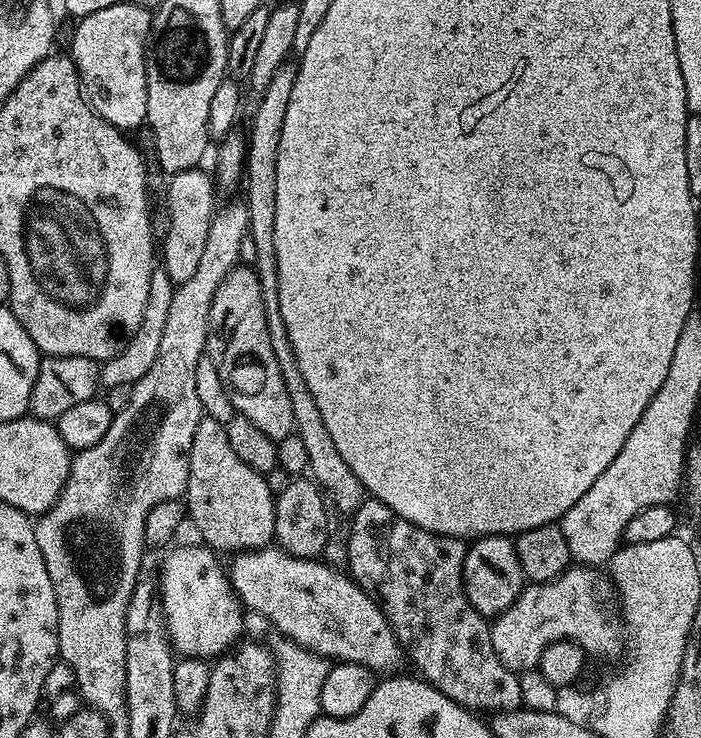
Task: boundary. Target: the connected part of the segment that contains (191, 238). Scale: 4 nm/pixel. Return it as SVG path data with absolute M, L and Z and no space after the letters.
M197 166L190 170L173 172L166 184L166 203L168 217L170 218L170 230L162 241L162 248L164 248L162 270L176 286L186 282L186 278L192 277L194 270L198 270L198 261L202 259L202 249L206 247L206 234L210 234L210 222L216 208L217 200L212 190L212 188L214 189L213 177L207 171L204 173L202 169L203 167Z

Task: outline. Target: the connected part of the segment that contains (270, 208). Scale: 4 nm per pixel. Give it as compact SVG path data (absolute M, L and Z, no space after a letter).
M285 62L274 70L274 78L270 78L270 86L266 86L266 94L262 102L251 113L252 130L247 131L247 153L244 162L242 179L242 199L248 207L248 236L254 238L255 259L251 267L256 270L256 277L262 286L262 302L266 306L266 326L270 330L270 346L274 350L274 358L278 361L278 370L282 370L282 382L286 382L286 394L290 394L290 410L294 410L294 434L302 438L306 445L308 472L315 480L320 491L324 493L327 503L345 514L356 512L366 499L362 482L354 478L354 470L342 462L342 454L338 454L334 441L326 430L326 422L322 422L322 413L314 403L314 394L310 394L310 386L306 386L306 378L302 378L302 370L298 370L298 358L294 358L294 346L290 346L290 338L286 334L286 324L282 322L282 310L278 306L278 254L274 254L274 190L278 188L278 138L282 138L282 122L286 118L286 106L290 106L290 90L294 90L296 64Z

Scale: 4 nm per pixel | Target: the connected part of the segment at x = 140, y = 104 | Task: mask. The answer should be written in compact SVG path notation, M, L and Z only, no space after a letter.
M118 2L107 10L75 21L70 55L80 75L85 100L106 122L121 130L139 129L148 119L148 87L144 47L152 29L152 12L138 2Z

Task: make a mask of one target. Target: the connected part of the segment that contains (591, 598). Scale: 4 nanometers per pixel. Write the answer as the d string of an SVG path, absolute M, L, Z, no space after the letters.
M570 566L561 574L558 578L554 578L550 582L542 582L541 584L533 584L529 583L527 586L520 589L520 596L516 599L505 610L505 612L495 617L491 621L492 626L492 645L494 646L494 650L498 654L498 658L501 662L506 665L507 668L511 668L513 672L519 674L525 670L532 670L537 667L540 663L540 659L542 658L542 650L546 650L546 646L550 646L554 642L558 642L559 640L573 640L581 650L586 653L589 657L597 656L600 660L612 660L616 655L621 655L622 652L622 617L618 611L618 597L616 595L615 587L608 586L608 589L604 592L604 600L600 597L600 592L596 587L600 584L600 576L595 567L592 566Z

